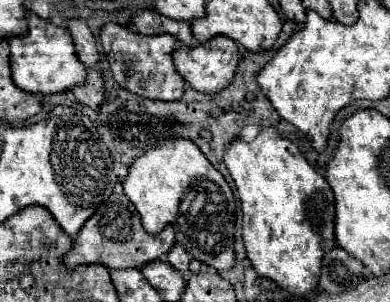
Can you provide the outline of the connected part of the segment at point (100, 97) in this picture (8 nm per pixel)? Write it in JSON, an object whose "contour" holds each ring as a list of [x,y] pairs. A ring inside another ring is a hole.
{"contour":[[[89,69],[85,85],[73,89],[73,93],[75,93],[75,97],[77,97],[77,101],[81,105],[87,105],[93,111],[97,111],[101,107],[101,103],[105,101],[105,85],[103,85],[101,75],[97,71]]]}

